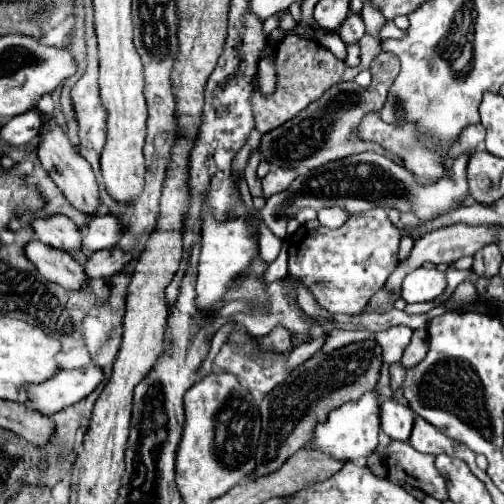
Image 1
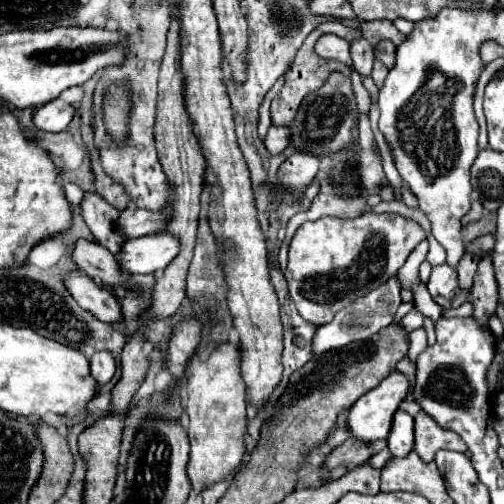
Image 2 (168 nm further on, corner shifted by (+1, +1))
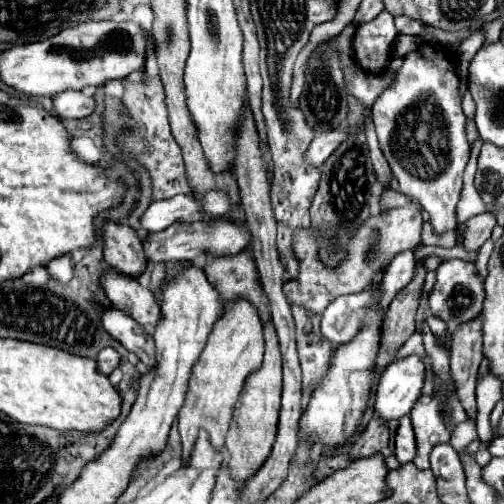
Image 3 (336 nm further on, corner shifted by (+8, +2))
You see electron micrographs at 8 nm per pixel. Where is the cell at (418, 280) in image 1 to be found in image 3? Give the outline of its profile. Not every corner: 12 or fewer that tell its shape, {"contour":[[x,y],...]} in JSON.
{"contour":[[444,261],[430,311],[450,329],[482,313],[484,281],[476,265]]}

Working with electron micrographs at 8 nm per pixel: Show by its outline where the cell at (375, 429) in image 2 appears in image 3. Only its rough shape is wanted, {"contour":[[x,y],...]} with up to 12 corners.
{"contour":[[418,355],[394,359],[378,381],[376,415],[408,415],[424,387]]}

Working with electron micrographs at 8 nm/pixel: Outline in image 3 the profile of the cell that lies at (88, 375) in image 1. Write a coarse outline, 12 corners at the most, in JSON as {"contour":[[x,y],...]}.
{"contour":[[114,347],[100,351],[96,363],[104,375],[120,365]]}

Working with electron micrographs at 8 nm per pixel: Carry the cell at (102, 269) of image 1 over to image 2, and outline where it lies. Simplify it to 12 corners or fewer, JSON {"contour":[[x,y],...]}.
{"contour":[[167,234],[127,240],[117,262],[125,274],[163,270],[179,252]]}

